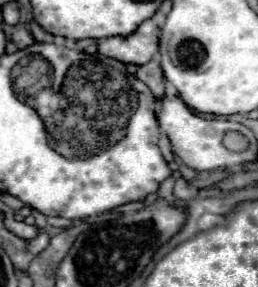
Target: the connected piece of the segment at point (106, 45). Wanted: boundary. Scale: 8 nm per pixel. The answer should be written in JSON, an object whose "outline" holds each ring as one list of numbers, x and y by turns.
{"outline":[[146,20,130,36,114,36,98,42,98,52,102,56,116,58,124,64,142,66,150,62,158,50,158,26,152,20]]}

